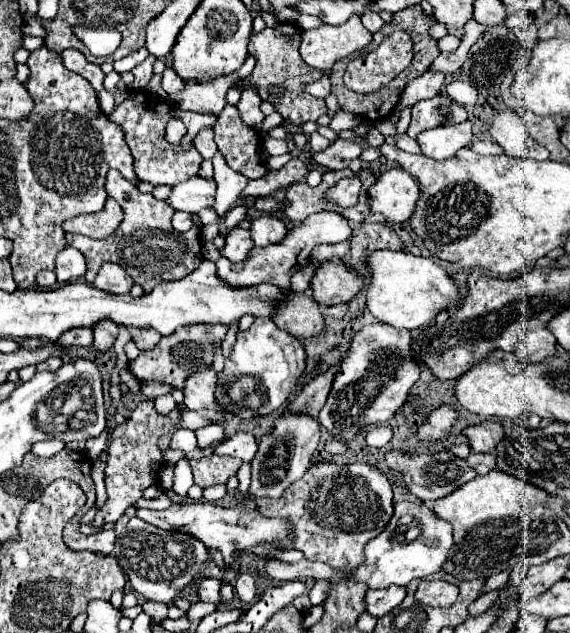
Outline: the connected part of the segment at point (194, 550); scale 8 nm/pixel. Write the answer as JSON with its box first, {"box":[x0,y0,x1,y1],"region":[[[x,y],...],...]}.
{"box":[114,515,210,603],"region":[[[126,515],[114,525],[116,531],[116,547],[114,555],[124,569],[134,591],[150,601],[172,603],[182,597],[184,589],[194,583],[200,575],[202,565],[210,559],[210,549],[182,531],[162,531],[146,521],[134,521]]]}

